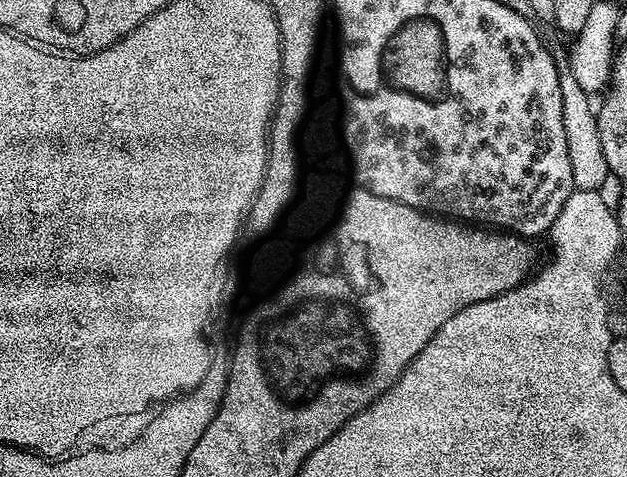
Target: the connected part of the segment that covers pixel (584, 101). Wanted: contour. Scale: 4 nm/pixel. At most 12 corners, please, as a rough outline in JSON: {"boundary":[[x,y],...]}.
{"boundary":[[552,43],[562,122],[578,191],[609,178],[598,115],[568,51]]}

